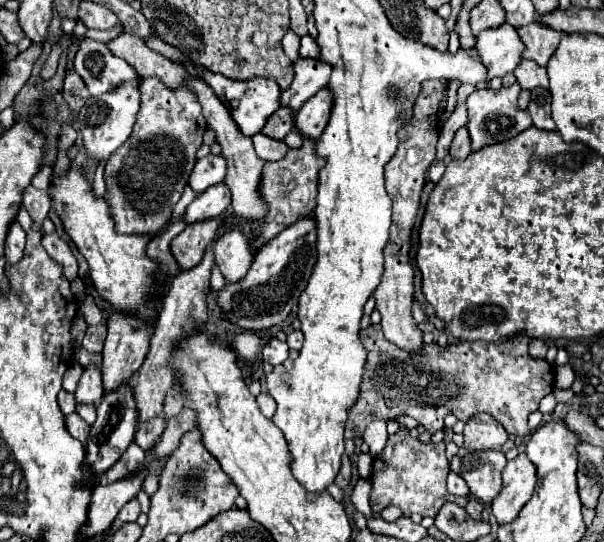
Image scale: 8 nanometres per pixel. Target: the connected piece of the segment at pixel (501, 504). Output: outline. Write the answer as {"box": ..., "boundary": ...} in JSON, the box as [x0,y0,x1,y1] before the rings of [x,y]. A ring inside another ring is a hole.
{"box":[492,452,536,524],"boundary":[[[520,452],[506,464],[502,472],[502,492],[492,502],[492,514],[496,516],[498,524],[508,524],[518,516],[522,506],[534,494],[536,484],[536,466],[532,466],[528,456]]]}

